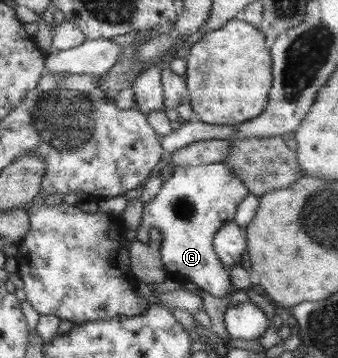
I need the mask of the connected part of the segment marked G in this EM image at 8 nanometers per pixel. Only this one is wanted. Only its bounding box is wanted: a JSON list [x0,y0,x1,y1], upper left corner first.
[136,163,250,297]

